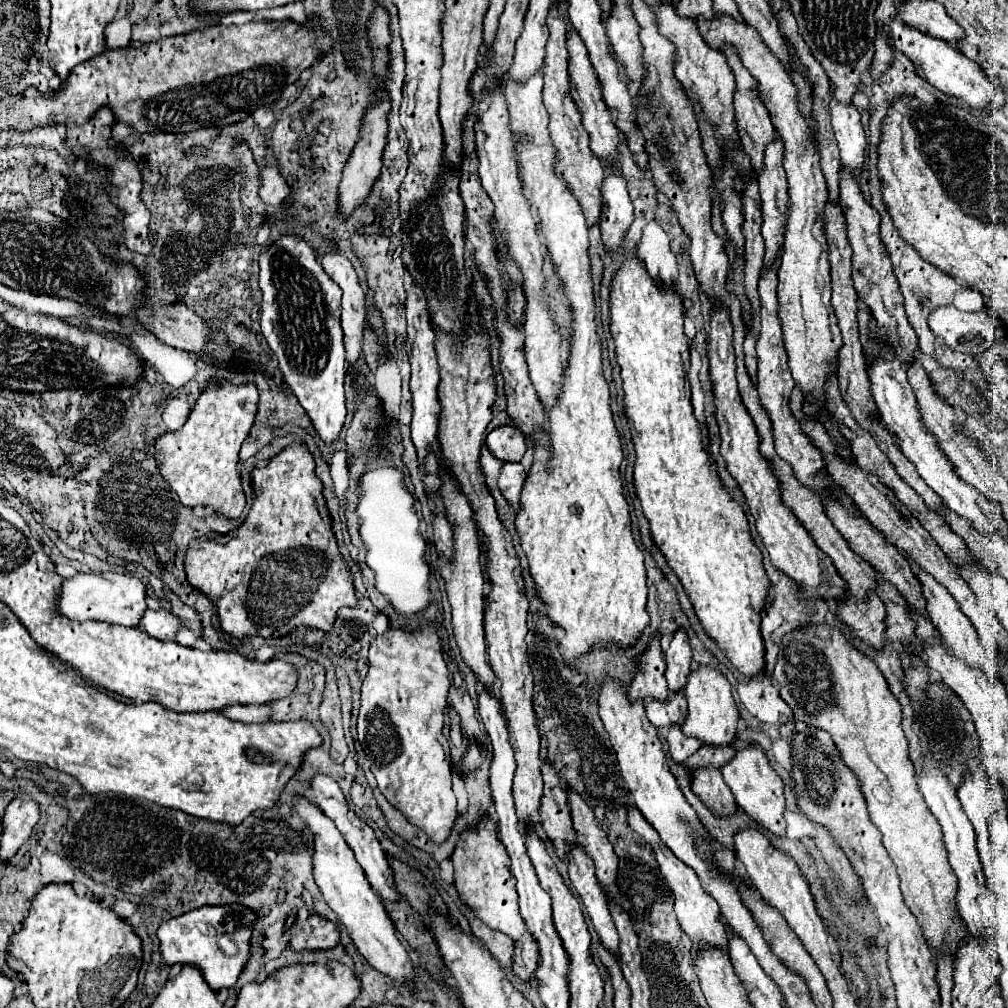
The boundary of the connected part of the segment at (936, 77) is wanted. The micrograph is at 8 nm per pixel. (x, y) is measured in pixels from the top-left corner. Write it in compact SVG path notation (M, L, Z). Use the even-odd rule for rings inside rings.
M893 19L889 23L891 29L891 39L893 39L893 47L901 53L905 53L913 65L915 71L921 79L925 79L927 83L931 83L935 89L943 91L945 95L953 95L961 101L965 101L971 107L979 107L983 111L987 111L989 103L995 99L995 95L1001 95L1001 91L997 89L997 85L983 73L983 69L969 61L961 51L957 51L955 47L951 47L947 41L941 41L937 37L925 35L921 31L917 31L915 27L907 27L901 19Z

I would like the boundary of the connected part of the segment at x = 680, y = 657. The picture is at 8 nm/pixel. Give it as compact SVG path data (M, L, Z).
M679 629L671 639L669 649L665 651L665 663L667 663L665 677L669 683L669 691L681 691L691 673L691 647L689 637L683 629Z

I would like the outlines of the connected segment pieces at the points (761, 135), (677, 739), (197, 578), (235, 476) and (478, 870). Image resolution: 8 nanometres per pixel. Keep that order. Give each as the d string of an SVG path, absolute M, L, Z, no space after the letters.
M727 47L725 51L721 51L727 59L727 65L731 67L731 73L735 75L737 81L737 89L733 95L733 107L735 107L735 117L737 117L737 129L739 129L739 137L743 143L745 153L749 155L753 167L759 171L763 165L763 151L765 145L773 141L773 123L769 119L769 111L765 111L765 105L761 103L761 99L757 99L757 95L753 95L753 75L749 75L749 71L745 71L741 59L737 59L737 51L733 51L733 47Z
M677 725L669 727L669 731L667 731L667 743L669 743L667 755L669 755L669 759L673 763L685 763L701 747L701 743L697 739L685 737L681 733L681 727L677 727Z
M291 445L275 455L263 469L251 473L253 503L245 521L231 531L215 539L201 537L189 543L185 555L187 583L207 595L217 605L221 629L231 637L285 637L299 625L329 631L335 623L341 607L353 607L357 603L353 577L347 563L341 559L337 541L331 529L331 517L321 517L323 483L315 475L315 461L305 445Z
M213 383L195 403L187 423L155 441L155 459L159 471L169 487L177 493L183 507L203 505L215 509L225 519L241 517L245 509L245 495L237 461L239 449L255 421L257 401L259 395L253 383L239 387L231 383Z
M491 819L481 821L477 827L469 827L451 857L453 867L455 867L455 889L461 897L461 901L491 929L501 931L509 935L515 943L515 953L513 953L513 965L511 971L525 983L533 983L539 955L537 955L537 941L529 935L529 929L525 927L525 921L521 919L519 913L519 899L509 867L509 855L505 847L497 839L497 823Z

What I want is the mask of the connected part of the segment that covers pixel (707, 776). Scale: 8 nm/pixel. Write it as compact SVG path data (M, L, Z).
M709 767L709 769L699 769L695 773L691 791L705 803L707 809L711 809L719 817L729 817L737 811L733 793L729 791L727 783L723 781L721 771Z

